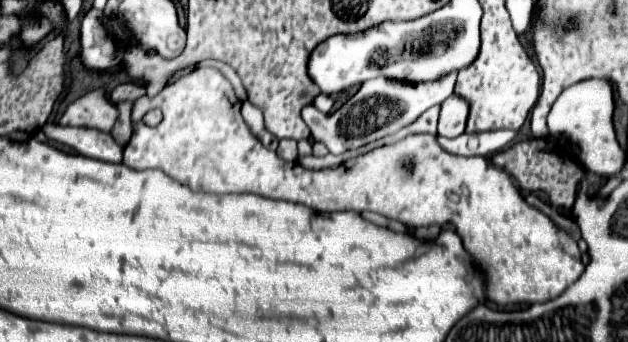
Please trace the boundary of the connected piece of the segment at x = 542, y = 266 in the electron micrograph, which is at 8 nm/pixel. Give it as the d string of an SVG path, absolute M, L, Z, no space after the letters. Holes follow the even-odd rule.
M195 67L193 71L181 75L175 83L165 85L155 97L143 95L135 99L131 123L133 133L129 143L123 147L123 165L131 169L159 169L193 191L215 195L257 193L269 199L301 203L317 213L375 211L397 219L411 229L453 223L465 249L485 273L489 301L499 305L545 303L561 295L561 291L575 283L585 269L573 237L565 229L557 227L545 213L531 207L513 185L509 173L495 167L487 157L461 157L447 153L437 143L437 135L407 135L397 143L371 149L355 159L347 159L339 167L319 171L305 169L299 163L285 161L277 157L275 151L263 147L245 123L241 115L241 101L237 99L231 83L215 67ZM149 109L161 109L163 113L161 123L155 127L149 127L143 121L143 115Z

